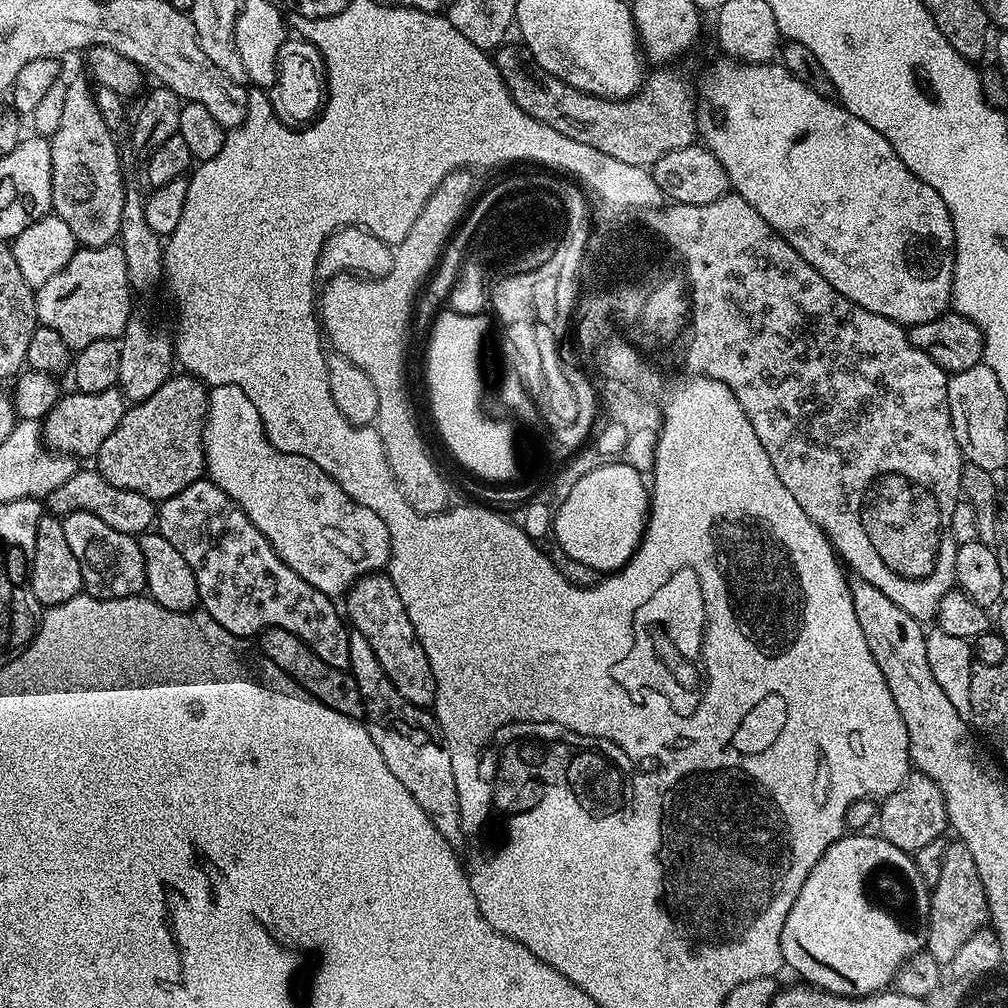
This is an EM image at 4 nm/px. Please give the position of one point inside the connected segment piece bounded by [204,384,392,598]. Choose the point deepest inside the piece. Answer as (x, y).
(329, 540)

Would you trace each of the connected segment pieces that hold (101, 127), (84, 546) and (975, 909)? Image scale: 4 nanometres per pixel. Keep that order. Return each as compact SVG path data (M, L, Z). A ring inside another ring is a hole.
M87 79L66 83L66 103L62 109L62 122L50 138L50 170L52 171L52 212L70 226L77 245L85 248L101 248L113 243L120 235L122 202L126 185L120 170L120 154L116 150L113 129L102 118L96 104L94 88Z
M71 512L63 517L63 521L66 543L74 553L74 558L78 558L87 595L99 600L113 600L139 596L145 591L146 568L137 537L113 530L111 526L106 526L106 522L102 522L102 518L94 518L94 514L85 512Z
M949 843L944 850L942 875L930 888L926 950L938 963L947 966L954 954L958 954L962 942L988 923L986 890L982 886L982 878L978 878L978 866L974 866L974 858L970 858L970 850L966 850L964 844Z

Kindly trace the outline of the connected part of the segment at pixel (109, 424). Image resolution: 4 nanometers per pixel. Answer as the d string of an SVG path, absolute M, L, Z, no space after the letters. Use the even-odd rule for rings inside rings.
M118 387L101 392L69 391L61 395L60 400L50 414L42 421L42 439L53 452L67 454L73 458L80 456L95 457L96 451L110 438L114 426L122 422L126 411L126 401Z

